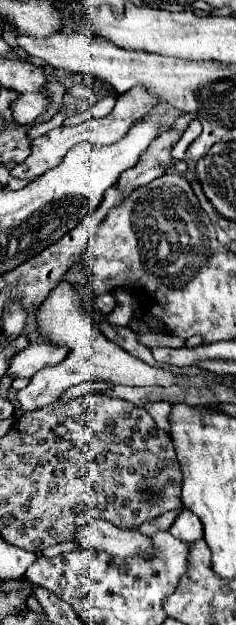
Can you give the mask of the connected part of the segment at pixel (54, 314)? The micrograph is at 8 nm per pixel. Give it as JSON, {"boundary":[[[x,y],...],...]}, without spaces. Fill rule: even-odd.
{"boundary":[[[62,282],[58,284],[48,298],[42,302],[42,312],[40,312],[40,326],[42,332],[48,336],[52,344],[62,344],[70,348],[70,354],[66,360],[62,360],[58,366],[46,366],[40,372],[36,372],[30,380],[30,384],[24,390],[18,390],[16,398],[20,402],[22,412],[32,412],[38,410],[46,404],[56,402],[70,386],[80,384],[80,382],[110,382],[110,384],[124,384],[124,386],[172,386],[178,384],[182,388],[190,386],[214,386],[220,382],[210,382],[204,378],[186,378],[186,376],[174,376],[168,370],[152,368],[146,362],[134,358],[126,350],[122,350],[118,344],[110,342],[108,338],[102,336],[102,332],[92,324],[90,314],[86,306],[80,302],[78,292],[68,284]]]}

